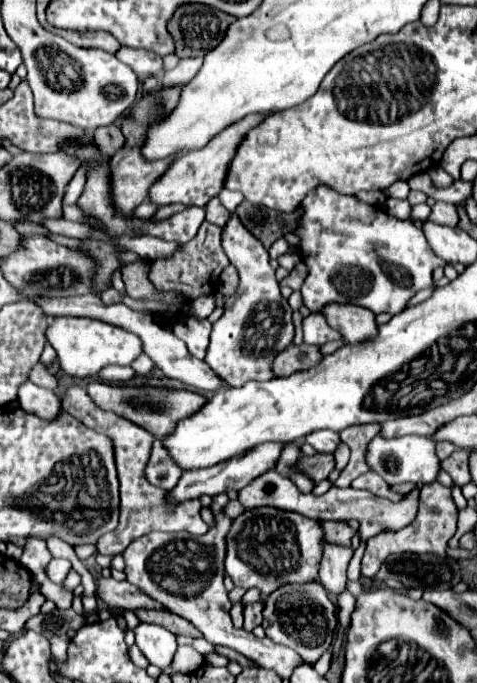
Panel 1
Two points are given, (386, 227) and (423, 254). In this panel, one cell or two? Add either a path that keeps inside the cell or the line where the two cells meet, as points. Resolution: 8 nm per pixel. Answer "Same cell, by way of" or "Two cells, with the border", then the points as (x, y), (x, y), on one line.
Same cell, by way of (405, 242)

